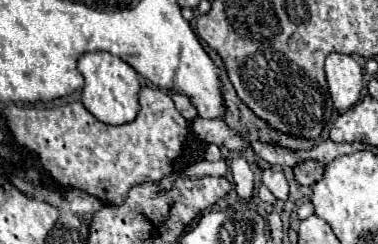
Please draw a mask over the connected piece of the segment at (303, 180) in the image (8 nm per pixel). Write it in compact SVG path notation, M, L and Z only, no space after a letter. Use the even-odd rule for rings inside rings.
M313 160L303 162L303 164L299 164L299 166L293 168L297 182L299 184L305 184L305 186L315 184L323 176L323 170L325 170L325 166L319 164L319 162L313 162Z

